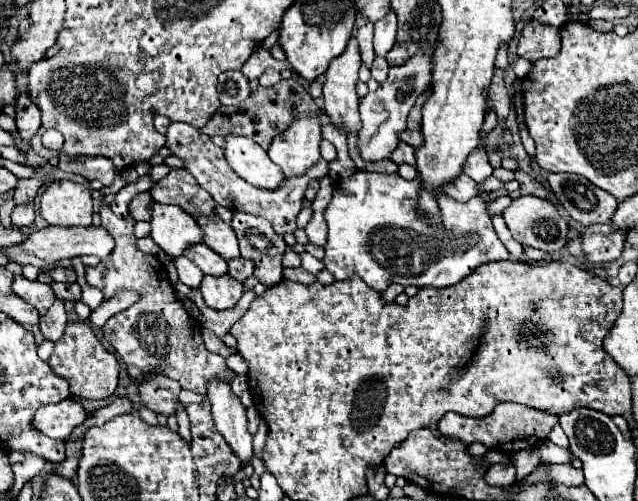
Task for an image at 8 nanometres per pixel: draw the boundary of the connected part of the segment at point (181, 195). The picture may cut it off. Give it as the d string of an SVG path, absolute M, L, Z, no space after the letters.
M173 168L163 180L159 180L151 190L151 196L159 204L177 204L193 218L213 214L215 202L207 190L203 190L189 170Z

